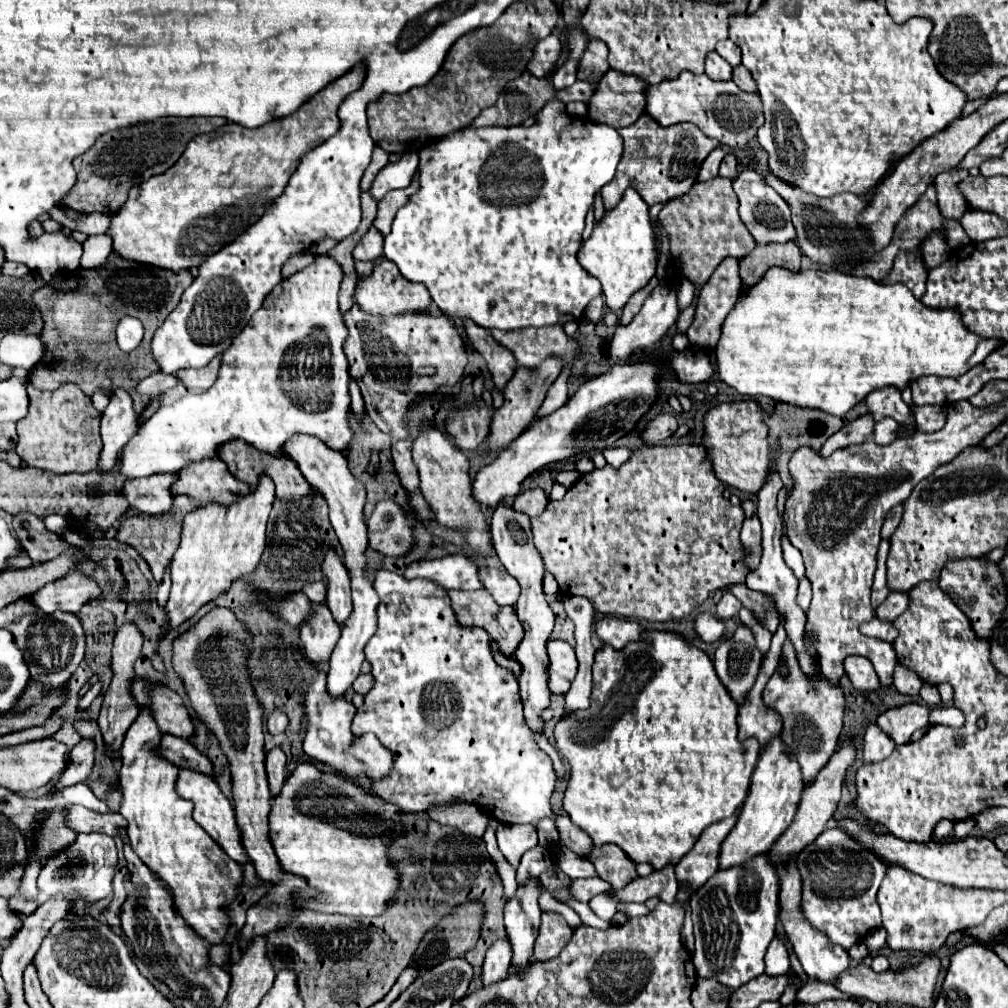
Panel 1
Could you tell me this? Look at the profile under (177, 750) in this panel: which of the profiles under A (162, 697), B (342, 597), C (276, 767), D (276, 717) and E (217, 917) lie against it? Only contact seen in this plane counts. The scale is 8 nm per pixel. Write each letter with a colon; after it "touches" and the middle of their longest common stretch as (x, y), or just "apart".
A: touches (176, 735)
B: apart
C: apart
D: apart
E: touches (166, 756)

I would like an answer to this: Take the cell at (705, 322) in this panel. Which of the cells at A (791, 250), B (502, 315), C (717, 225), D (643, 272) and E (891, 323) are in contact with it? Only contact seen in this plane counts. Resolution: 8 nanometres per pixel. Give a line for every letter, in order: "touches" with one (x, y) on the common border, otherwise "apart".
A: touches (739, 275)
B: apart
C: touches (717, 267)
D: apart
E: touches (726, 318)

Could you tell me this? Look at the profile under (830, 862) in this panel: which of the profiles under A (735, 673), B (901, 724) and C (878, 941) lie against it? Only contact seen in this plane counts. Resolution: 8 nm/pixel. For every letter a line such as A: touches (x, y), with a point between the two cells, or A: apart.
A: apart
B: apart
C: touches (872, 931)

